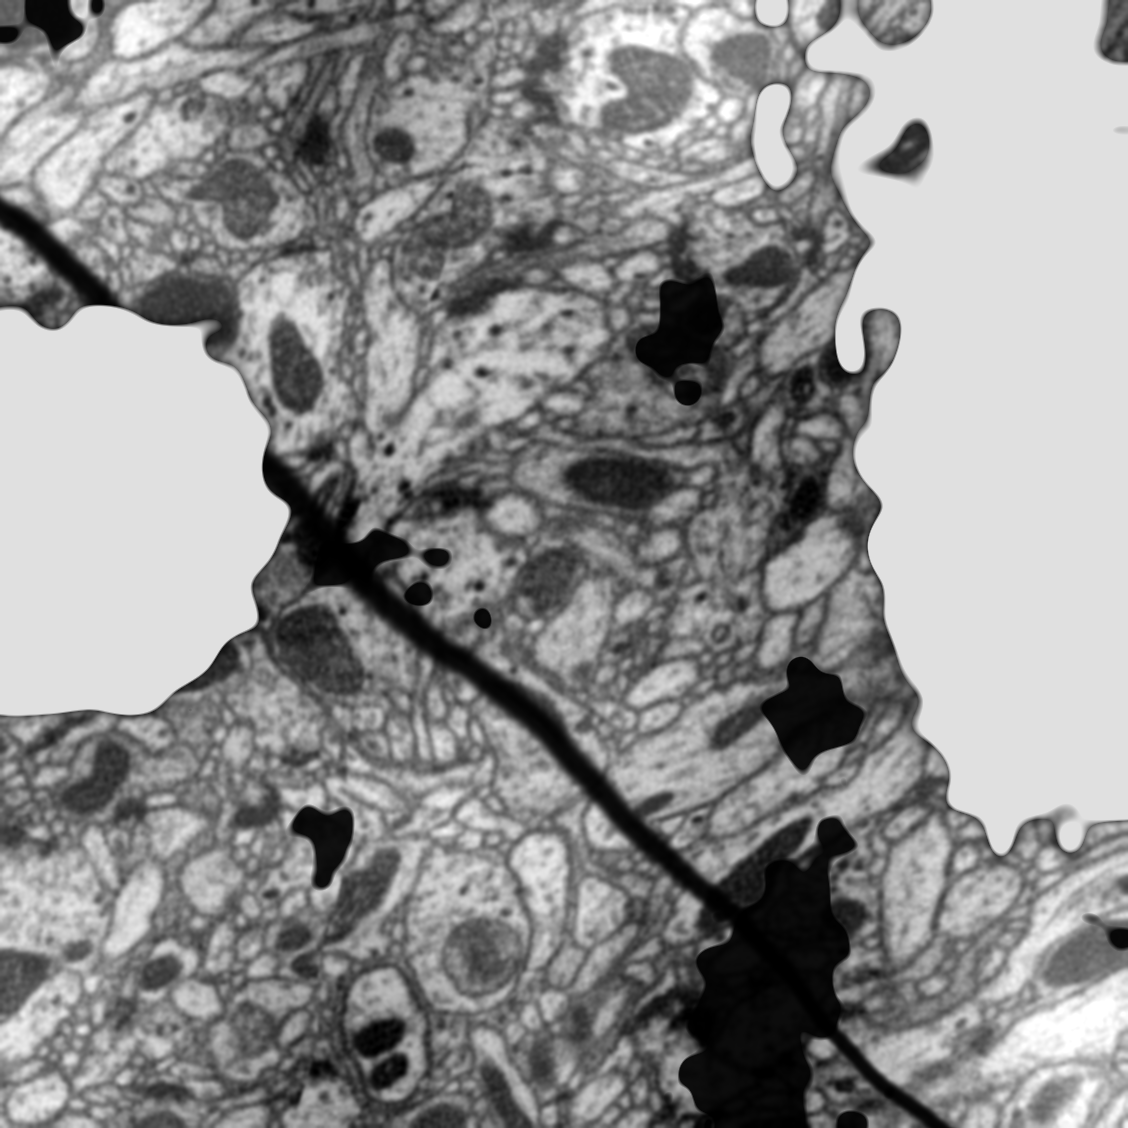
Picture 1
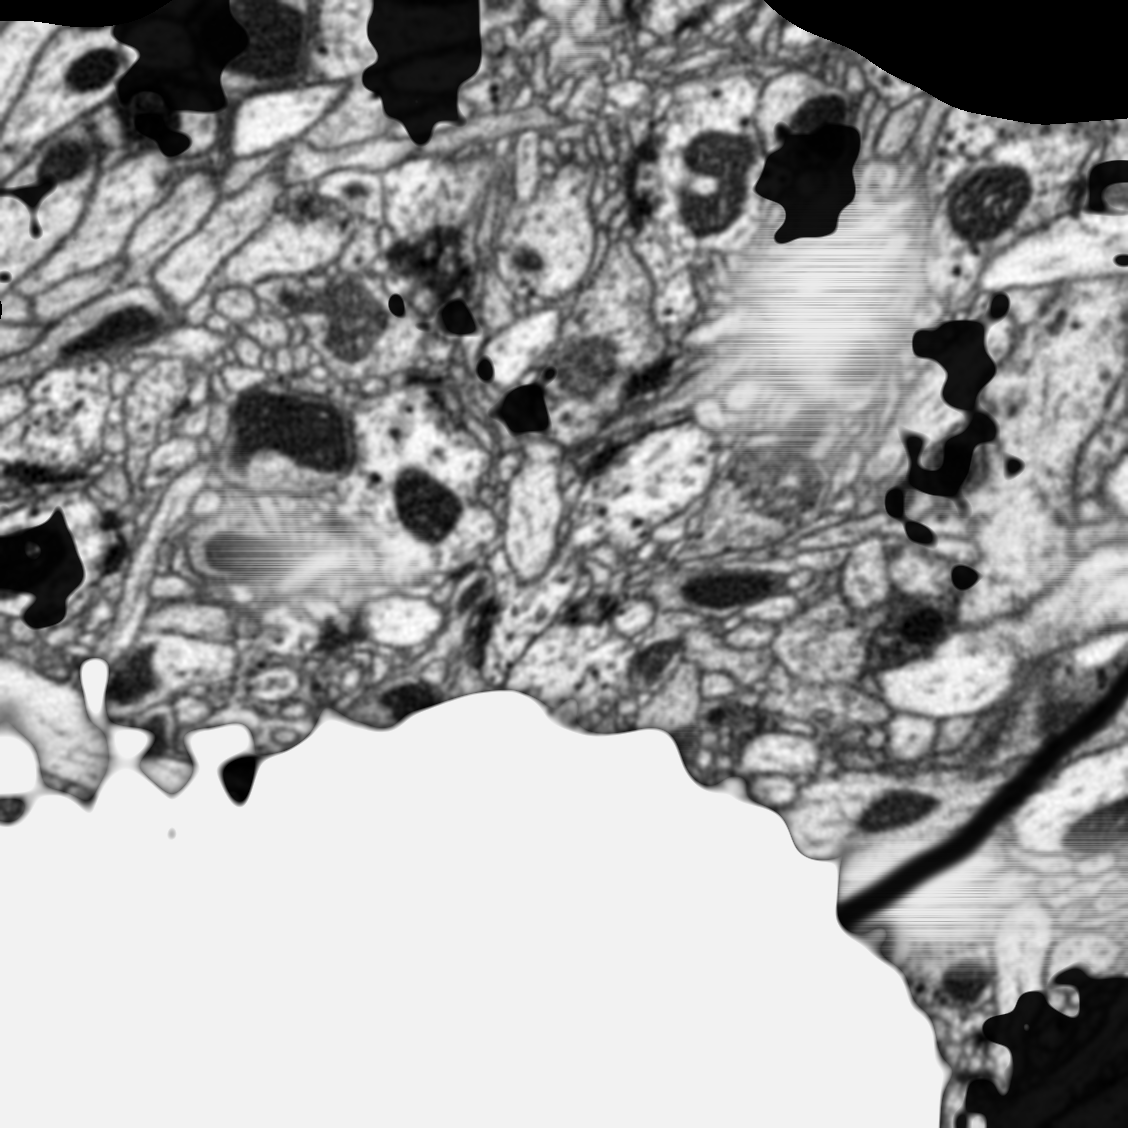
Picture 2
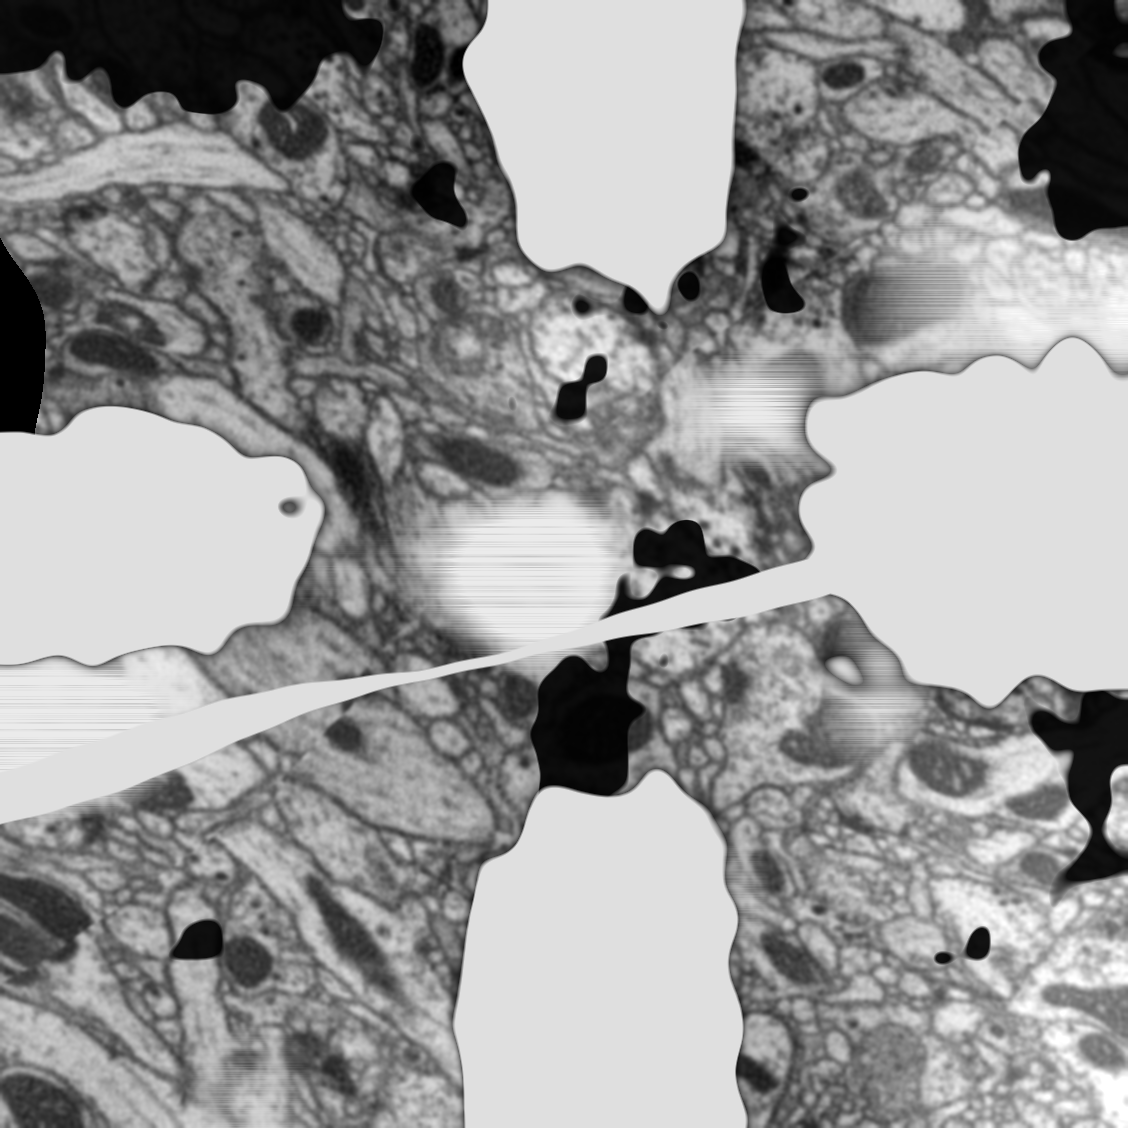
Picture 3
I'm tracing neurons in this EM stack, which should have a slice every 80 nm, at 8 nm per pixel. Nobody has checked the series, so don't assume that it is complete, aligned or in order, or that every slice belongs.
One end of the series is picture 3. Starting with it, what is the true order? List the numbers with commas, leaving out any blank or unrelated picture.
3, 2, 1

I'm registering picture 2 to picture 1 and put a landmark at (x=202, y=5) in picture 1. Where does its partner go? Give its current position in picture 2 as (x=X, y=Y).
(x=314, y=100)

